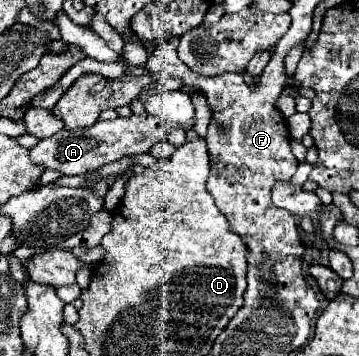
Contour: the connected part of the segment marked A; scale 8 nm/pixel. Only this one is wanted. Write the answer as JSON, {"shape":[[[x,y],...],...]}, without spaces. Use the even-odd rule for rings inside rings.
{"shape":[[[148,113],[118,117],[114,121],[96,121],[94,125],[90,125],[86,129],[74,129],[74,131],[62,129],[62,131],[58,131],[58,135],[42,139],[36,147],[30,149],[30,157],[34,163],[44,165],[46,169],[56,169],[56,171],[62,171],[64,175],[84,175],[110,161],[118,161],[124,155],[148,153],[152,145],[156,145],[158,141],[166,141],[170,129],[174,129],[174,127],[188,131],[194,127],[194,121],[190,121],[190,123],[168,121],[166,123]]]}

